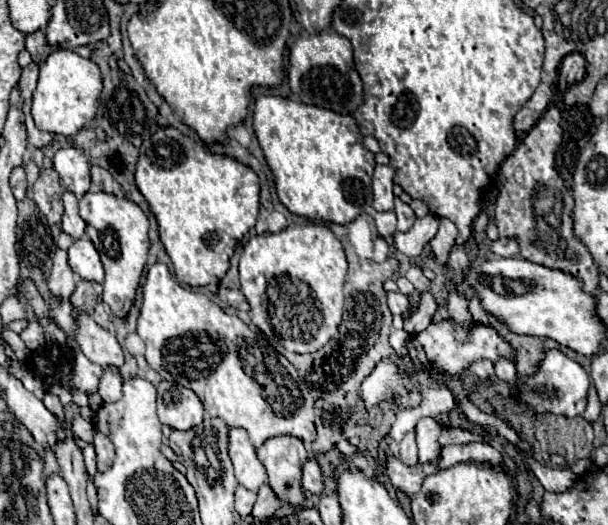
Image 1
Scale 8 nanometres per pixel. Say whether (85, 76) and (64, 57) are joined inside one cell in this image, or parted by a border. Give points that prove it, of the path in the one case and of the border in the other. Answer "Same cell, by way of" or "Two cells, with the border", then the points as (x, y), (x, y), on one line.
Same cell, by way of (74, 68)

